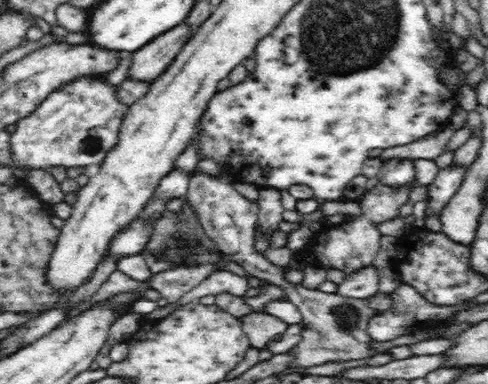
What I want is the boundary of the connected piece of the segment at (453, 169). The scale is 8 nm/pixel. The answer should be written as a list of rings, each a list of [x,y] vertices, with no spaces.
[[[452,164],[450,167],[440,169],[434,181],[429,184],[429,194],[427,200],[427,216],[434,212],[441,212],[442,208],[456,194],[464,181],[468,167]]]

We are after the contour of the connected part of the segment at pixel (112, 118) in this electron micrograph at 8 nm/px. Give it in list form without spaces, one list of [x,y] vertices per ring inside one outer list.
[[[80,77],[80,80],[70,81],[63,87],[56,88],[30,116],[20,119],[16,124],[16,132],[8,140],[8,150],[11,151],[13,162],[20,164],[20,168],[34,170],[48,170],[52,166],[64,166],[66,169],[86,167],[90,163],[102,162],[118,142],[120,124],[123,124],[124,116],[130,110],[125,104],[121,104],[116,87],[104,82],[102,78]]]

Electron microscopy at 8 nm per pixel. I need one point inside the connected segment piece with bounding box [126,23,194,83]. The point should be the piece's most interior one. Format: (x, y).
(148, 63)

